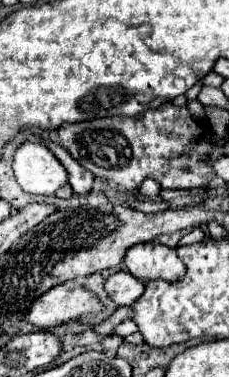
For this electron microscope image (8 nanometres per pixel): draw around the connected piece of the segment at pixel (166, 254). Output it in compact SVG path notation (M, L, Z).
M139 243L125 253L125 267L143 283L153 279L179 281L185 275L185 265L175 249L161 243Z

